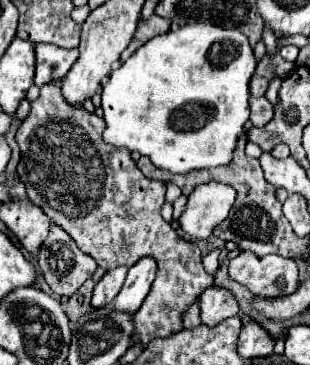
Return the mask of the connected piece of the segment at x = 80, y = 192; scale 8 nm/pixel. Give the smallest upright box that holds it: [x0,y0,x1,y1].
[16,79,214,345]

